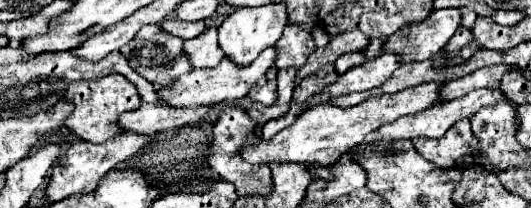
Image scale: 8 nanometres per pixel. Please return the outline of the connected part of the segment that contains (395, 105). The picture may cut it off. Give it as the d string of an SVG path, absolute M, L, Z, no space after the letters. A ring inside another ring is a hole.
M425 83L417 87L409 87L403 91L397 91L393 95L379 95L369 97L359 105L353 105L349 109L341 109L329 103L319 103L315 107L309 107L309 111L303 111L295 123L283 131L279 131L271 141L261 141L257 145L245 147L241 151L241 157L247 163L309 163L309 165L331 165L335 163L343 153L353 149L363 141L363 137L377 129L383 123L391 123L403 115L415 115L417 111L423 111L425 107L431 107L433 103L441 101L441 87L445 83Z

